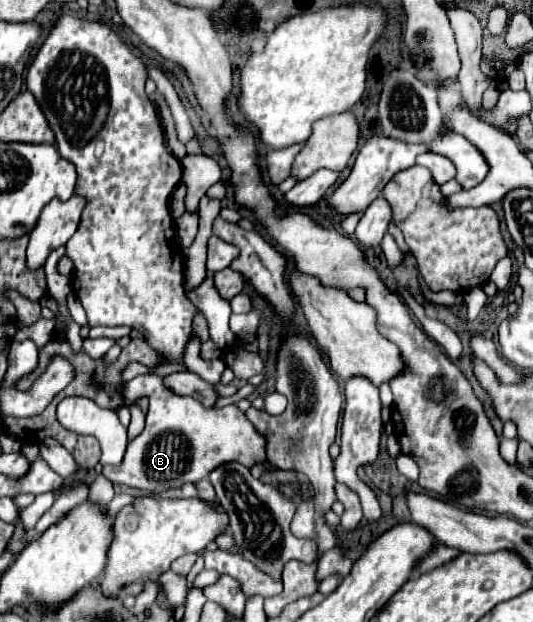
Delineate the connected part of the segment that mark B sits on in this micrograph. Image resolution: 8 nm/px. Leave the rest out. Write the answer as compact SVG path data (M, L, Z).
M136 376L130 382L126 382L124 396L131 401L131 395L145 395L150 400L150 408L146 414L146 426L140 436L128 442L128 450L124 460L118 466L103 466L102 474L112 480L114 484L124 484L130 488L138 488L144 492L168 492L178 490L188 482L200 482L208 478L208 472L212 468L218 468L222 464L240 462L244 466L258 464L266 460L264 452L264 438L254 430L254 426L248 422L244 412L240 412L234 404L224 408L204 408L198 400L192 400L190 396L178 396L162 386L160 376Z

